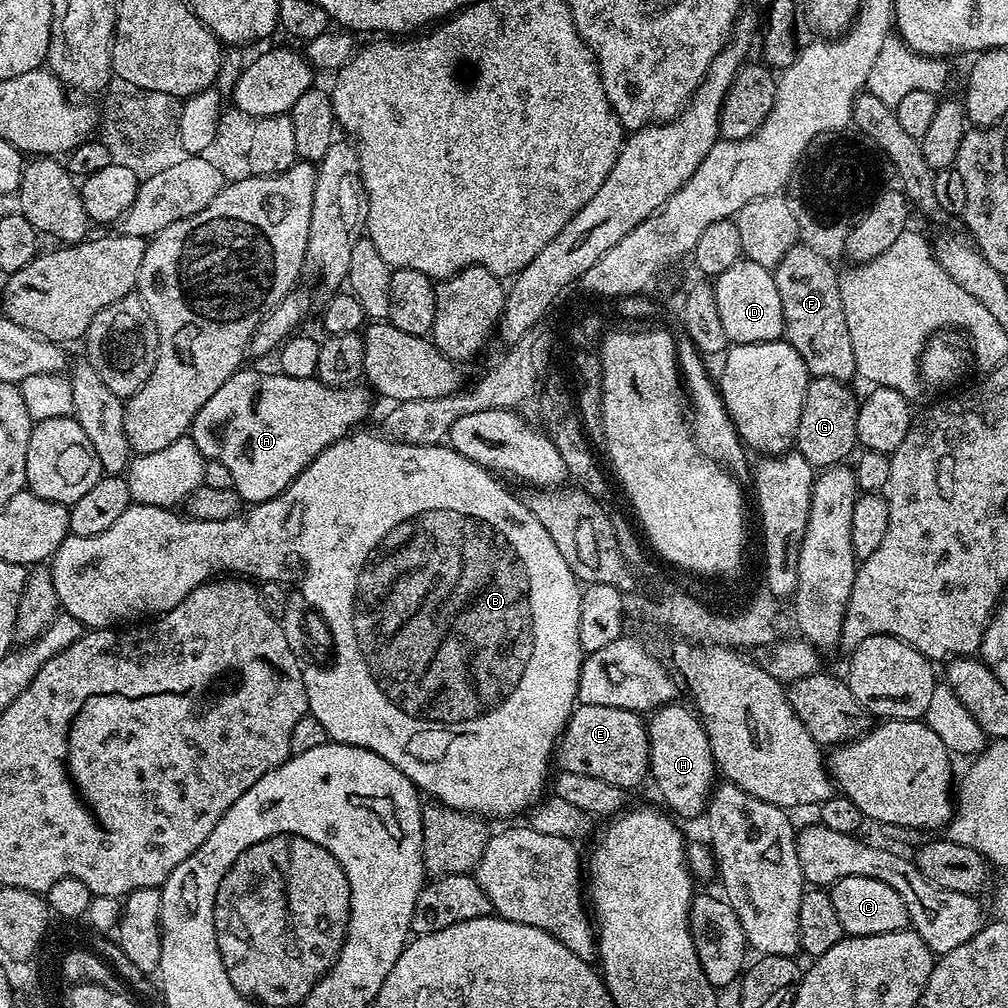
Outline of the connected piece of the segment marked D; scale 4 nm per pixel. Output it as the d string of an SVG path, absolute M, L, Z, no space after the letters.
M742 258L730 266L730 270L715 277L714 287L718 298L718 315L722 317L722 327L732 344L762 345L783 337L782 298L778 298L773 269Z

